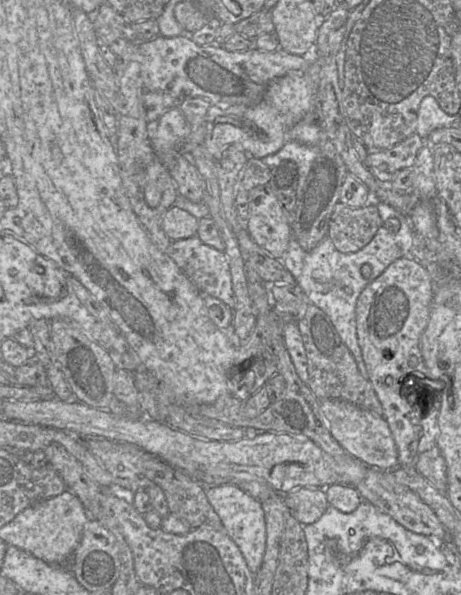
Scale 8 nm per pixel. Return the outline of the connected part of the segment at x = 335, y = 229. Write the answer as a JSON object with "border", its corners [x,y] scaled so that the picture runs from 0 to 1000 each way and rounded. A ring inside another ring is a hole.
{"border":[[[813,336],[779,350],[733,339],[716,368],[711,397],[740,425],[770,425],[809,402],[829,378]]]}

